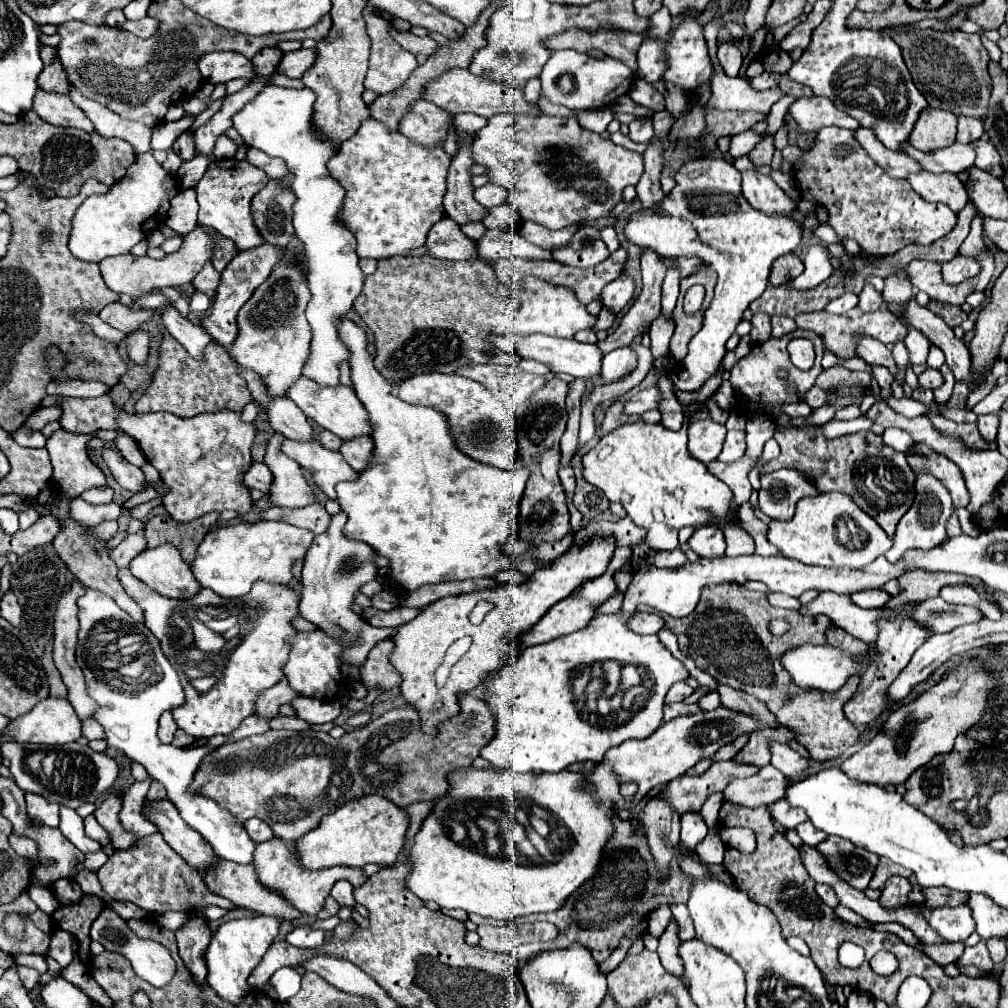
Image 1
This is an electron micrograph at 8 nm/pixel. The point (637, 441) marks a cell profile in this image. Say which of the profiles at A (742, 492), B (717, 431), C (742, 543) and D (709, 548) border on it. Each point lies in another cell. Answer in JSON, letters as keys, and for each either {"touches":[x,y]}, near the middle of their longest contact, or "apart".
{"A":{"touches":[724,484]},"B":{"touches":[690,453]},"C":{"touches":[731,525]},"D":{"touches":[709,525]}}

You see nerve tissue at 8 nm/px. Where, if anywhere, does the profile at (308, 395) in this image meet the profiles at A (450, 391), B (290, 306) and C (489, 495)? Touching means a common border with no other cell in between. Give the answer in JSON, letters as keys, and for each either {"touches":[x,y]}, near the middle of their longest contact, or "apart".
{"A":"apart","B":{"touches":[291,385]},"C":{"touches":[364,409]}}

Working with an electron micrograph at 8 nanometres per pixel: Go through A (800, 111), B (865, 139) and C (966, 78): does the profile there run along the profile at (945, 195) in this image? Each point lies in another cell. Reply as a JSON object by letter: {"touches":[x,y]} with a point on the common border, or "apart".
{"A":"apart","B":{"touches":[913,172]},"C":"apart"}

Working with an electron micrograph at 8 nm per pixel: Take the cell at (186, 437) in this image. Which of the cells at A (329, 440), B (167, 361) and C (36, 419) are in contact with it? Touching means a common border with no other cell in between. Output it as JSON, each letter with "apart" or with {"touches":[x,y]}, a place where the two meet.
{"A":"apart","B":{"touches":[187,417]},"C":{"touches":[60,411]}}

